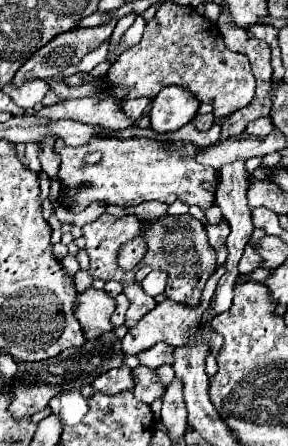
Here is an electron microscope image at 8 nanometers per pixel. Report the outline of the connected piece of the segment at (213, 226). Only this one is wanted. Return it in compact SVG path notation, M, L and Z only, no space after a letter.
M221 219L219 223L207 223L207 237L211 241L211 247L217 253L217 267L225 263L227 259L227 235L229 235L229 223L227 219Z

